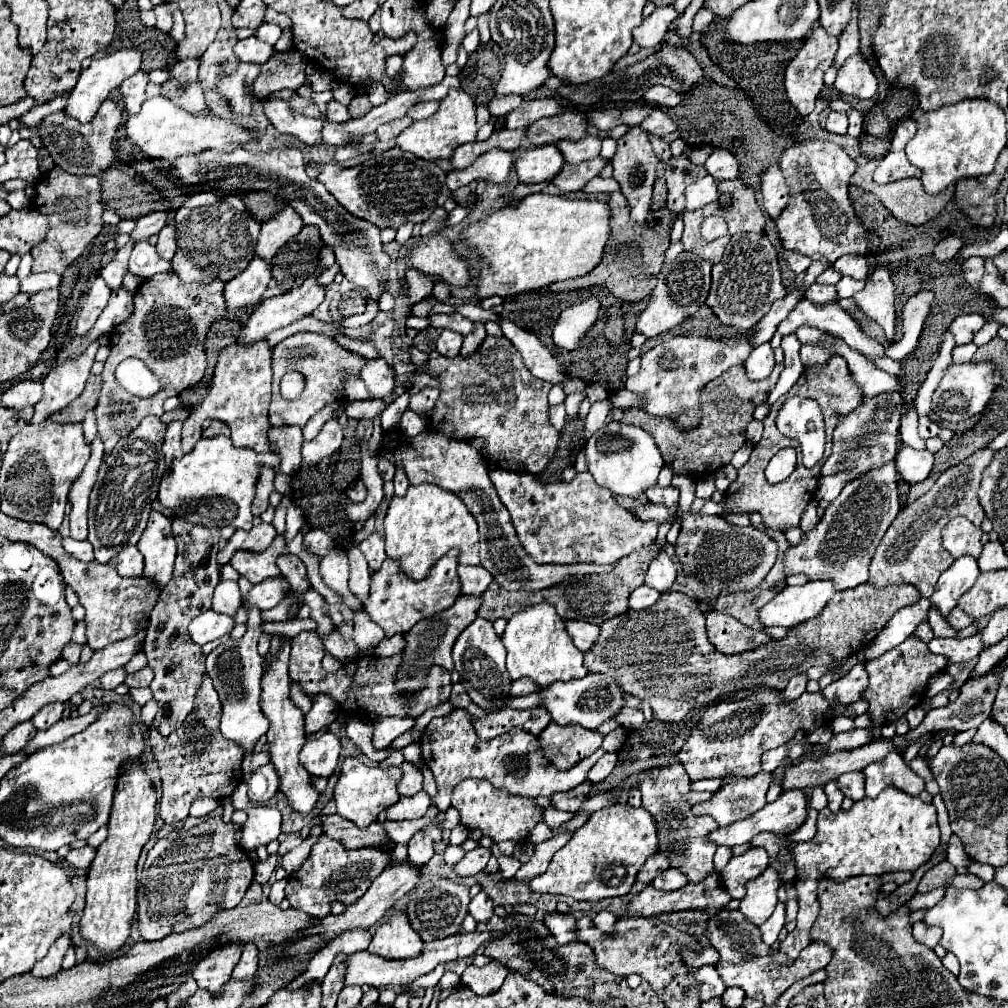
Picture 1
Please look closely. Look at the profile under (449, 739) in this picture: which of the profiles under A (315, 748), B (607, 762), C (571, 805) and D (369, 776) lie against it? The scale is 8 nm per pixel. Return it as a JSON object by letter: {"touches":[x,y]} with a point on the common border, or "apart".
{"A":"apart","B":{"touches":[594,764]},"C":{"touches":[568,789]},"D":"apart"}

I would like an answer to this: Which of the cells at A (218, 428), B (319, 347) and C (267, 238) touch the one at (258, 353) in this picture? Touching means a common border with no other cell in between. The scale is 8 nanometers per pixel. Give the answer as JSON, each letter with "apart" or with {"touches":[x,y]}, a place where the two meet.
{"A":{"touches":[225,424]},"B":{"touches":[271,388]},"C":"apart"}

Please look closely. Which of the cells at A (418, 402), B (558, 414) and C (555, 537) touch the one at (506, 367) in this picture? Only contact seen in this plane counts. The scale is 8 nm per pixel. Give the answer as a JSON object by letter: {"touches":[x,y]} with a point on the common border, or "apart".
{"A":{"touches":[434,404]},"B":{"touches":[550,420]},"C":{"touches":[515,471]}}

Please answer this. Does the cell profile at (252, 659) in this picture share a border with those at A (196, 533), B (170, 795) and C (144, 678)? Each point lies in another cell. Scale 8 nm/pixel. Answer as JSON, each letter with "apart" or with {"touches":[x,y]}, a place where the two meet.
{"A":{"touches":[205,664]},"B":{"touches":[221,715]},"C":"apart"}

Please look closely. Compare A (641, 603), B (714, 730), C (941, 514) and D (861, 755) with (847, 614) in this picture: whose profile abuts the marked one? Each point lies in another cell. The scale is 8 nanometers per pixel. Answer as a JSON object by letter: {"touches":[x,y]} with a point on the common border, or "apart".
{"A":{"touches":[647,607]},"B":{"touches":[767,687]},"C":{"touches":[897,583]},"D":"apart"}

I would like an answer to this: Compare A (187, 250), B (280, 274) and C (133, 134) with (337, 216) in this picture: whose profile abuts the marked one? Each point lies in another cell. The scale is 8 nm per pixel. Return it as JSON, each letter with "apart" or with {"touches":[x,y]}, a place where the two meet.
{"A":{"touches":[220,192]},"B":{"touches":[319,231]},"C":{"touches":[209,148]}}

